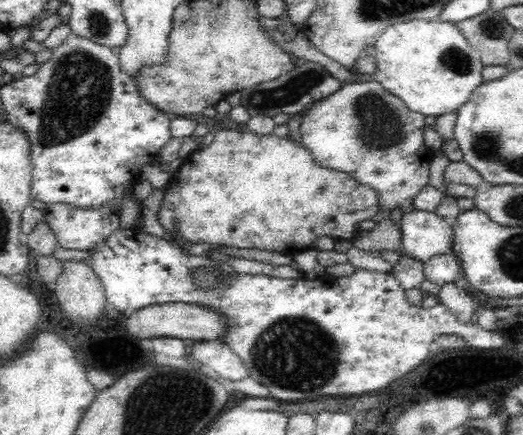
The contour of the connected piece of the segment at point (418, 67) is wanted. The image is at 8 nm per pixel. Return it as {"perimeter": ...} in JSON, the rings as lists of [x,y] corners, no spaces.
{"perimeter":[[[438,17],[434,20],[413,20],[410,23],[398,23],[386,27],[373,47],[377,59],[377,71],[372,75],[372,79],[401,99],[410,111],[426,117],[437,118],[456,111],[484,82],[485,65],[479,52],[460,34],[457,25],[441,21]]]}

